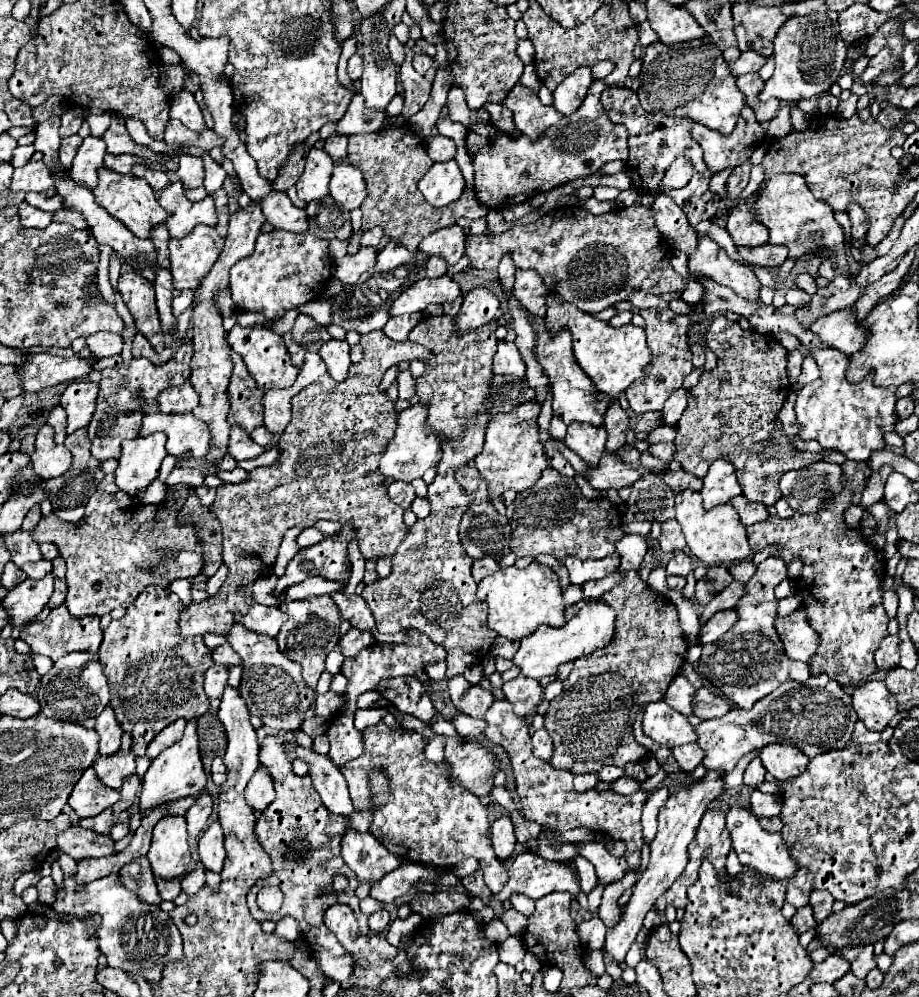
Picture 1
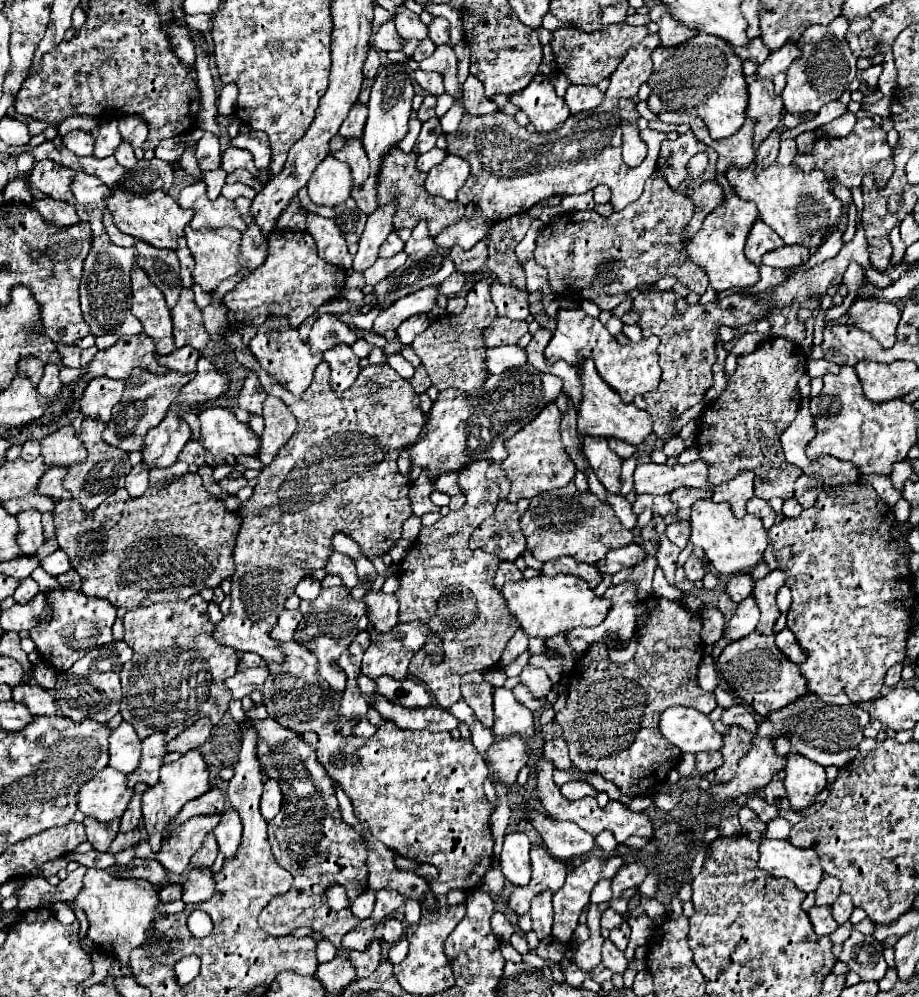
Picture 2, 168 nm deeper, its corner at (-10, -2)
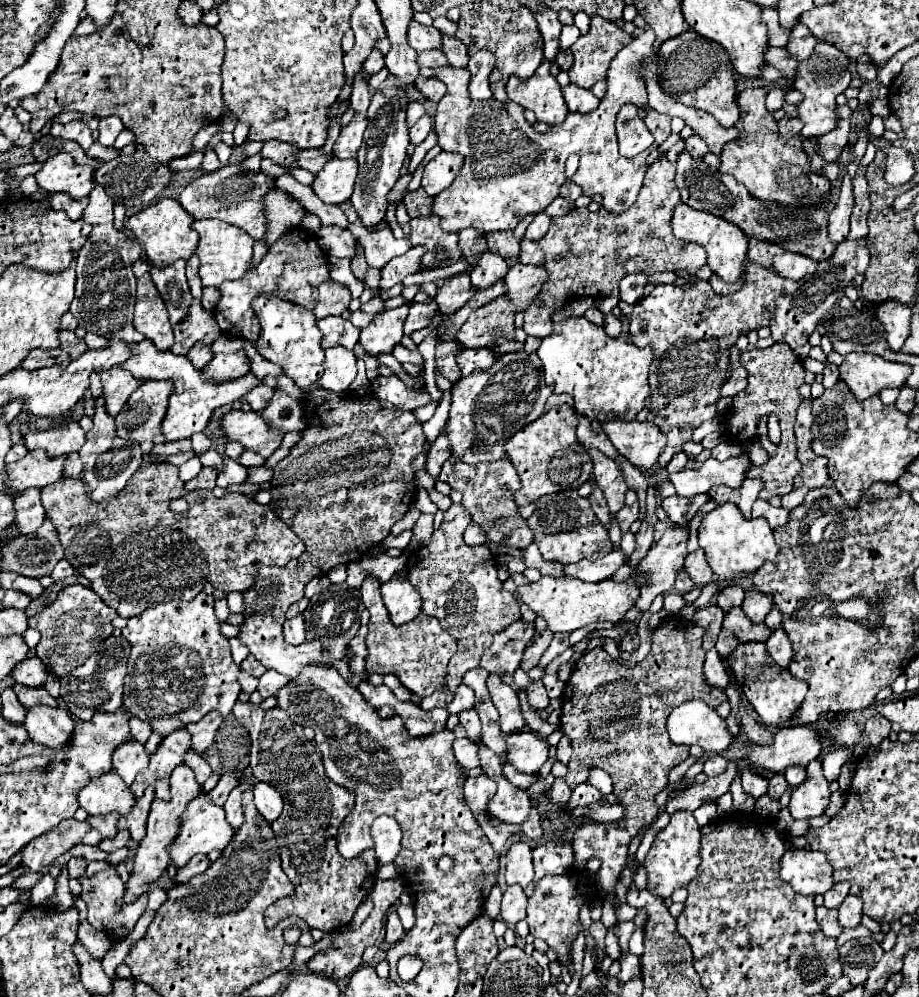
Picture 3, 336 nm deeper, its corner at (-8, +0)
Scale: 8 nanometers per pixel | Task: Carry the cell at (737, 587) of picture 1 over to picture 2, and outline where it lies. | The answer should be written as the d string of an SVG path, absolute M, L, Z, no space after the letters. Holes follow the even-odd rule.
M705 607L701 611L701 617L703 617L703 629L701 629L703 643L719 641L725 627L725 615L717 607Z

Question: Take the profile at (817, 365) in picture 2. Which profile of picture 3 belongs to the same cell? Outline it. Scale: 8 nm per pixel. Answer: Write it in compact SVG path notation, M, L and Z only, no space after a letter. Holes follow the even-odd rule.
M827 363L823 369L823 387L829 389L839 381L839 367L833 363Z

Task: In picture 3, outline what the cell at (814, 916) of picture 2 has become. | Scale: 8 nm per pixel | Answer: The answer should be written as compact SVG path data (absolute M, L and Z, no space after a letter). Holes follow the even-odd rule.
M817 907L817 921L821 925L821 931L827 935L827 937L839 937L843 927L839 925L839 919L837 919L837 909L825 909L825 907Z

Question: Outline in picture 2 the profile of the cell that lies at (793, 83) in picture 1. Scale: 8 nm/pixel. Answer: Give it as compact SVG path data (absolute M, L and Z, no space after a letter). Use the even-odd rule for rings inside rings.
M837 17L829 25L811 25L807 27L807 31L803 31L801 39L797 41L803 55L795 59L795 63L791 63L791 67L787 69L787 85L779 95L789 113L817 113L825 103L839 99L849 89L851 81L857 75L857 59L845 39L847 27L847 19Z

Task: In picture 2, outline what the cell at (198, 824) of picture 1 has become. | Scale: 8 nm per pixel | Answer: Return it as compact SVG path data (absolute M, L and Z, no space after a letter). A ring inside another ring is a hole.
M213 833L207 835L207 839L203 841L203 847L191 857L191 865L193 867L211 867L215 857L217 857L219 849L217 849L217 843L215 843L215 837Z

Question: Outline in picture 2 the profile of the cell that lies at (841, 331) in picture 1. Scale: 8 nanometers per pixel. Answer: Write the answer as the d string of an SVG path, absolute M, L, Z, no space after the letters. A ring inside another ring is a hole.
M859 299L853 301L847 311L849 323L859 331L869 333L883 347L893 347L895 327L899 323L899 317L901 317L899 309L889 301Z

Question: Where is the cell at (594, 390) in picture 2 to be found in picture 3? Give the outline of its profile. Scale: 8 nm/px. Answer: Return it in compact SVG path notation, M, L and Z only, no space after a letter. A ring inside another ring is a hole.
M607 421L603 425L603 431L611 439L613 447L629 459L639 471L651 471L651 467L657 463L657 457L667 445L667 437L657 429L657 425L645 421L641 425L639 421Z

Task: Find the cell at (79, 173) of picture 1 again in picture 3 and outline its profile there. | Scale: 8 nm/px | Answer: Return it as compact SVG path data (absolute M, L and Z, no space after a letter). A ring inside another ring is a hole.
M111 115L111 117L101 119L101 123L99 123L99 143L105 145L105 147L111 147L115 143L117 135L123 129L125 129L125 125L123 125L121 117L117 117L117 115Z

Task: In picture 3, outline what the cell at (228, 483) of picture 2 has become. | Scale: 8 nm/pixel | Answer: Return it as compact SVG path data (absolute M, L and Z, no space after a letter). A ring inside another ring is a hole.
M261 465L261 467L249 467L247 471L249 471L247 481L251 481L251 483L267 483L273 477L273 469L269 469L265 465Z

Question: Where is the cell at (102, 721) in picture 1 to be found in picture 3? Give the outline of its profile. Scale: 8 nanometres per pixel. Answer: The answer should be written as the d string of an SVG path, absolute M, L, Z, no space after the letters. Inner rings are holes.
M135 739L123 743L113 753L113 769L121 775L127 787L135 781L137 773L145 769L145 765L149 765L149 755L145 753L145 747Z

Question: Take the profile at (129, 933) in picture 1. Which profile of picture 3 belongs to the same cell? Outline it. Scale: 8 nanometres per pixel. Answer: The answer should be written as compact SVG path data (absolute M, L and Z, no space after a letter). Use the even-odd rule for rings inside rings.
M113 867L99 871L93 877L81 875L79 883L83 887L81 899L89 909L89 923L97 931L101 931L101 927L105 933L111 933L117 927L133 929L147 907L147 895L143 895L135 903L123 905L121 913L115 913L115 903L119 897L123 897L125 883Z

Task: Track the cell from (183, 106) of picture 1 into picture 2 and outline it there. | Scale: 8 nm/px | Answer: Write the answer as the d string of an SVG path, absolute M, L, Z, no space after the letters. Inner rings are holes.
M205 131L203 137L197 143L197 153L199 157L199 169L201 171L215 171L219 169L221 163L221 143L219 137L211 131Z

